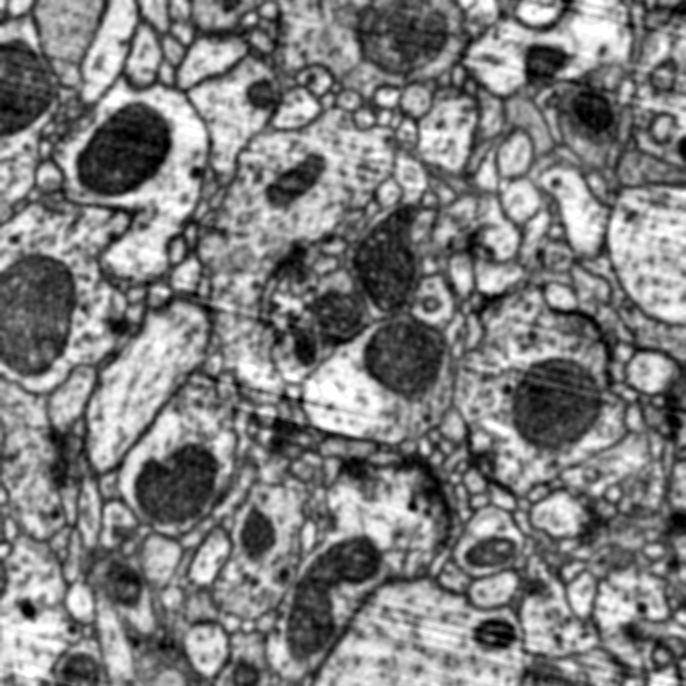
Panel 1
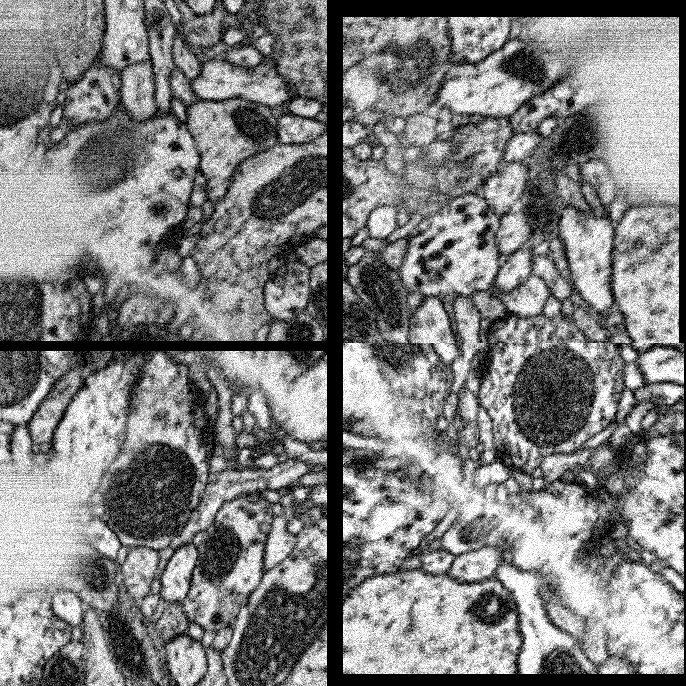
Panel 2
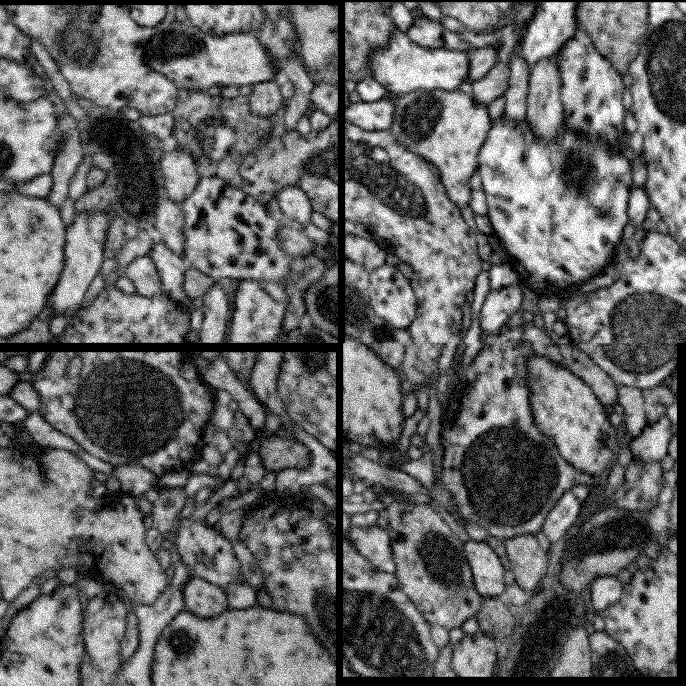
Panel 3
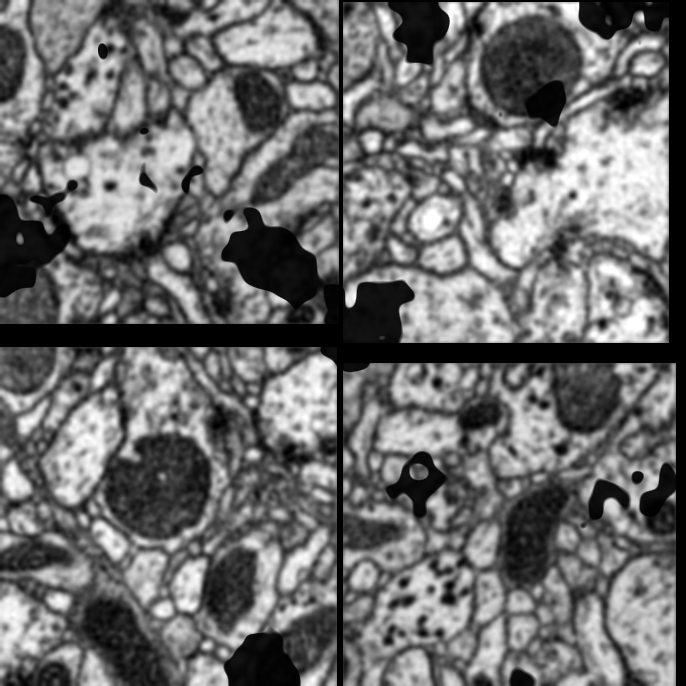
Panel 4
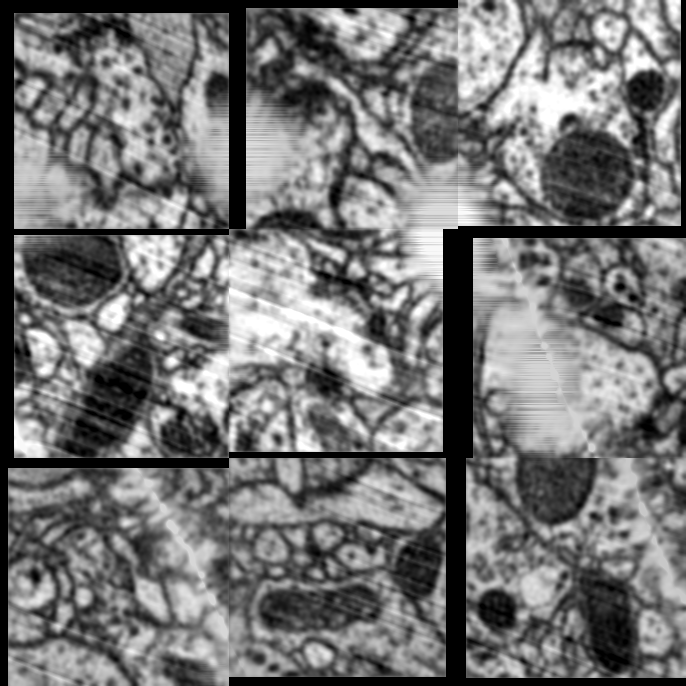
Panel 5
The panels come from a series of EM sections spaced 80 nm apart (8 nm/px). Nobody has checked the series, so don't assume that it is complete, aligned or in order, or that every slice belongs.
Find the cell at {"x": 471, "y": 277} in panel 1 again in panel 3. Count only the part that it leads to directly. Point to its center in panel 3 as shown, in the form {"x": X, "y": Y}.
{"x": 215, "y": 306}

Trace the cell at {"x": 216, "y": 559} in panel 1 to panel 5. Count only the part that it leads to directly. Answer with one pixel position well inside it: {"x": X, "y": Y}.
{"x": 43, "y": 350}

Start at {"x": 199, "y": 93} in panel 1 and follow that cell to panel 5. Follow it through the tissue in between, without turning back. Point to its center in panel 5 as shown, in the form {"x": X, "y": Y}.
{"x": 436, "y": 572}

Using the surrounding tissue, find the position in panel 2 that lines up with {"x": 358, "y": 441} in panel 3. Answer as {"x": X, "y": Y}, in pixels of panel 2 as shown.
{"x": 308, "y": 443}

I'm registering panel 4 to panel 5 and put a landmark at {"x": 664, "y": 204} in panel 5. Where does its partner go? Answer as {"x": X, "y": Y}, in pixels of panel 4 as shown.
{"x": 451, "y": 101}

